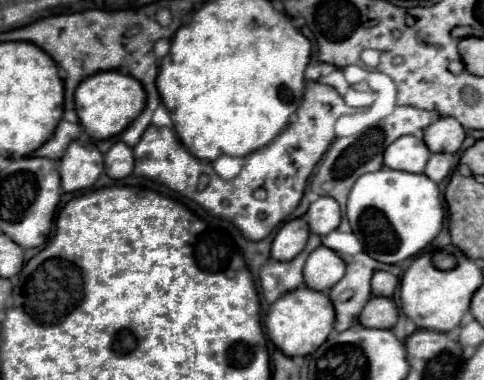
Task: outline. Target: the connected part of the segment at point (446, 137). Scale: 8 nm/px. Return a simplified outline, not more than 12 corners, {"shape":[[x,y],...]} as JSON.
{"shape":[[447,116],[427,126],[431,152],[457,152],[465,130]]}

